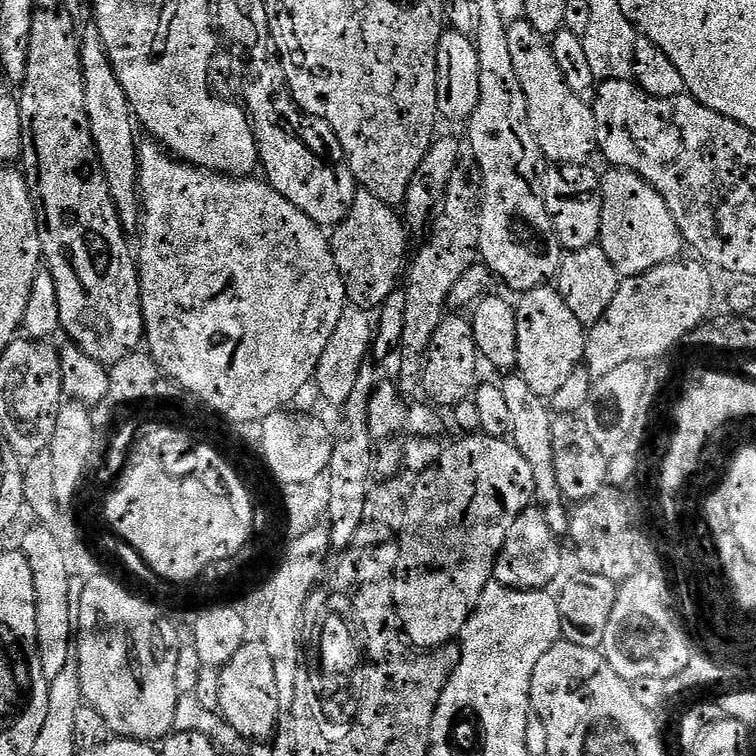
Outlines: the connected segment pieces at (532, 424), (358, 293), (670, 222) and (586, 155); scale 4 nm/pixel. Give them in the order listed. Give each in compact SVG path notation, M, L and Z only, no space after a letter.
M508 374L503 378L505 380L502 380L502 394L506 397L511 415L511 444L530 465L536 491L534 500L544 512L550 530L559 538L567 537L570 532L570 508L558 486L558 473L554 470L554 430L552 429L554 413L546 403L545 397L534 394L534 390L526 386L526 382L519 374Z
M360 190L350 214L346 214L343 222L331 233L334 262L342 274L351 307L378 310L393 290L401 287L410 248L408 252L408 232L400 221L400 214L386 202L374 198L374 194Z
M613 167L604 172L602 186L602 226L598 246L610 258L621 277L641 276L659 264L673 263L686 245L674 222L674 214L637 172Z
M518 18L509 23L506 39L510 46L510 58L514 62L514 74L518 74L522 94L526 94L528 125L545 161L556 166L591 161L591 156L595 157L598 152L593 105L582 102L582 98L566 86L566 78L562 78L562 70L558 70L549 37L534 30L525 18Z

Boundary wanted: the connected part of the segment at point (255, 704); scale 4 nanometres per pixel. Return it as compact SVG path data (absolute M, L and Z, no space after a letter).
M245 639L244 645L226 662L220 671L219 713L238 734L249 742L271 741L277 731L276 719L282 716L278 706L278 686L274 679L274 661L266 650L263 639Z

